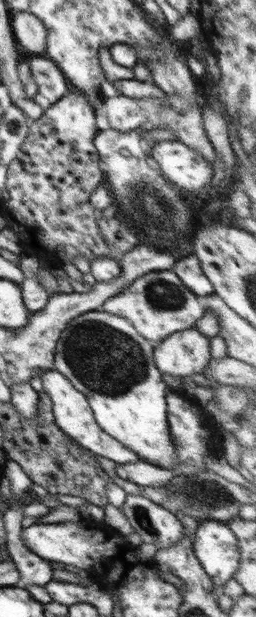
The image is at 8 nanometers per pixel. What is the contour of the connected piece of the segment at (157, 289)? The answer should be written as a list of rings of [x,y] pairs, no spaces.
[[[155,270],[139,276],[129,288],[105,301],[99,310],[125,316],[147,341],[158,345],[176,331],[193,328],[205,313],[202,298],[195,295],[172,270]]]

